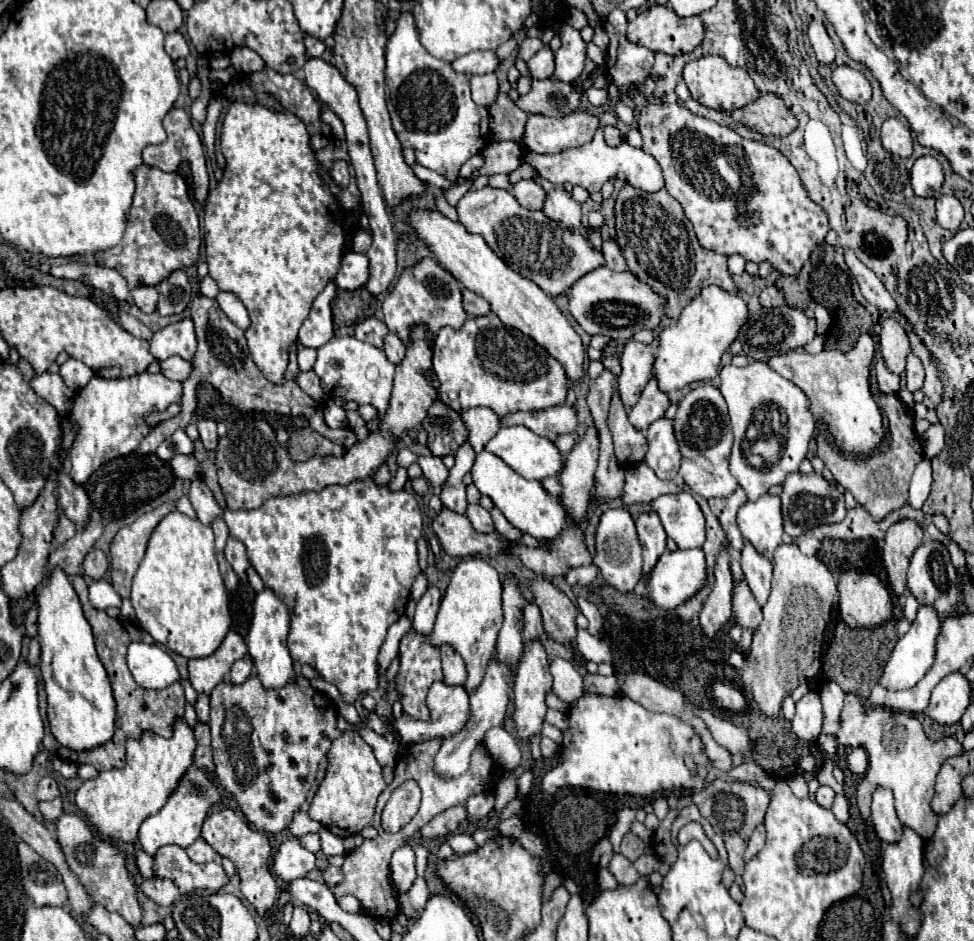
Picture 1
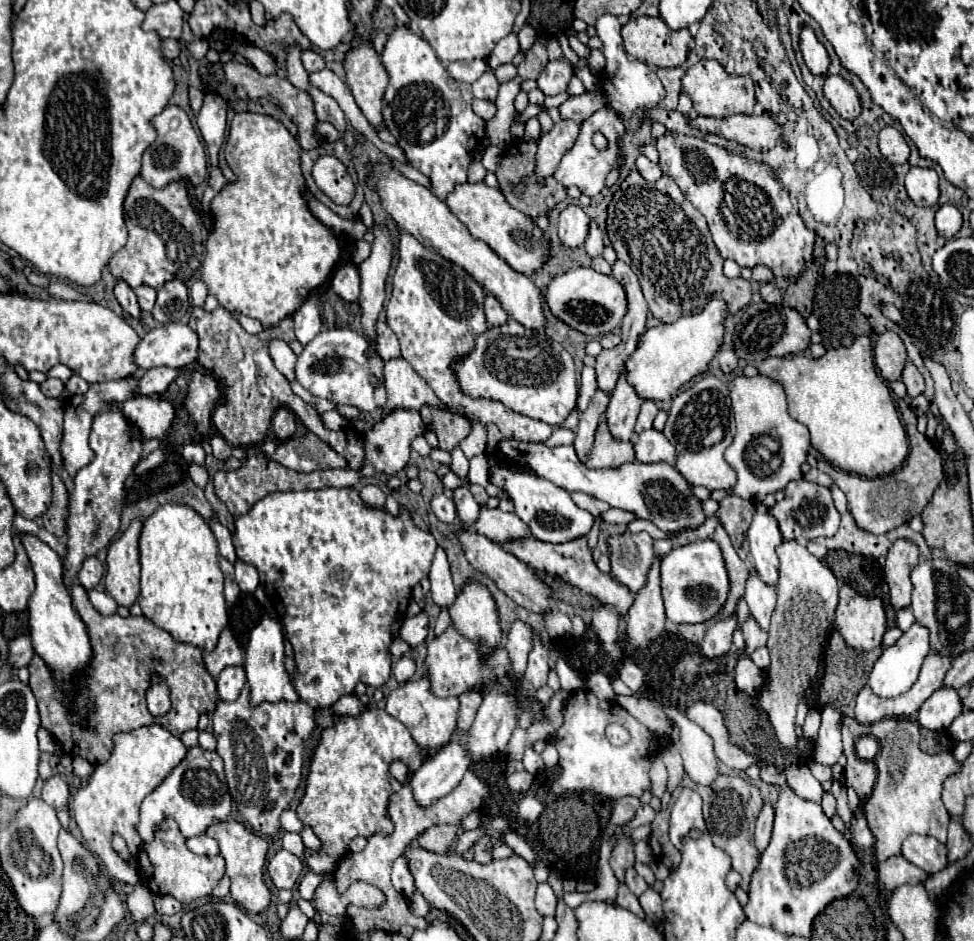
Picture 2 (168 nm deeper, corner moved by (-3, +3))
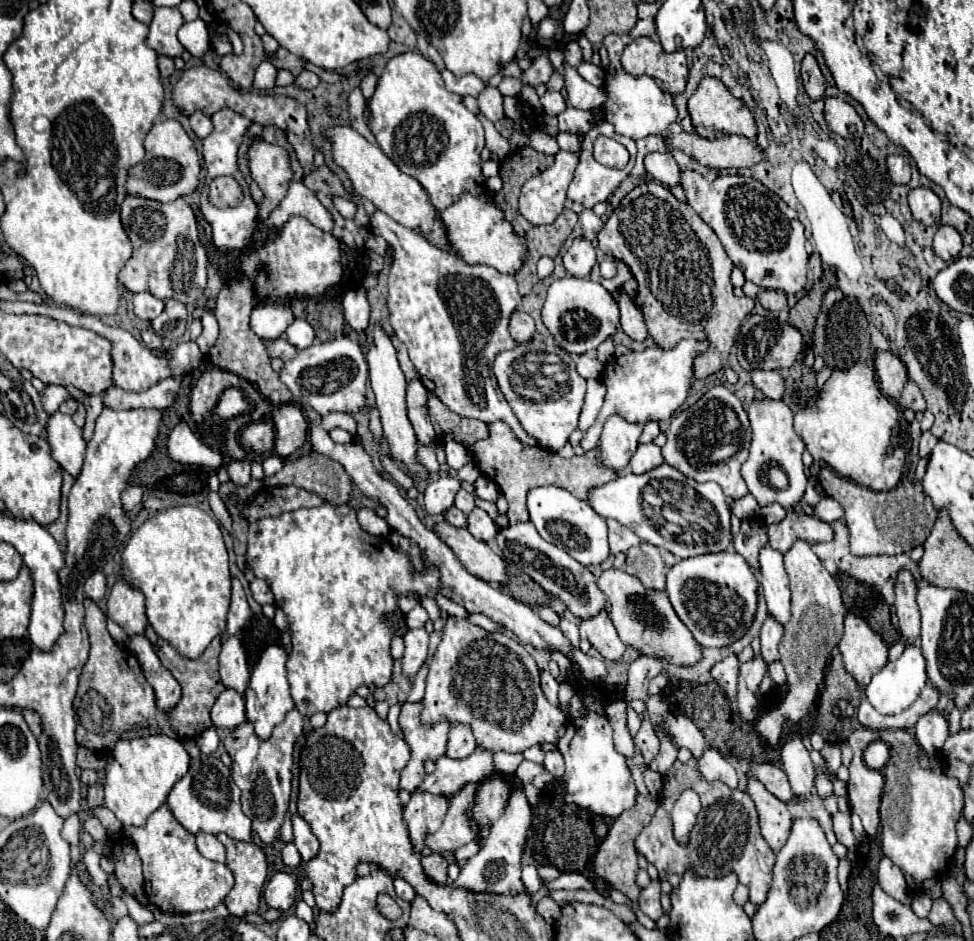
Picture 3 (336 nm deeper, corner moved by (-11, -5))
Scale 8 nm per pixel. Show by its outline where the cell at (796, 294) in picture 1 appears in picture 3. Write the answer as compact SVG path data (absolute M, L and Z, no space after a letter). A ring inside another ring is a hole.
M817 282L805 296L801 298L795 306L793 306L793 312L791 312L791 324L795 328L801 330L803 338L805 338L805 344L811 344L813 340L813 326L815 326L815 318L819 314L819 308L821 308L821 300L819 300L819 292L821 296L825 294L825 284Z

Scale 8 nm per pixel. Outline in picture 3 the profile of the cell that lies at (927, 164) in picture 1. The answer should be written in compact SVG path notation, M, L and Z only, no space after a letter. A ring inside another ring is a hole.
M913 188L909 192L909 206L919 222L927 226L941 222L941 200L931 188Z

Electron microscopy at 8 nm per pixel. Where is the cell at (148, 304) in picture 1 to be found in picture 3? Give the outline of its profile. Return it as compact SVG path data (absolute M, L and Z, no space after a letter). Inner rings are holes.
M145 292L133 296L133 306L135 306L135 314L147 322L155 320L163 312L163 300L159 300L151 294L145 294Z

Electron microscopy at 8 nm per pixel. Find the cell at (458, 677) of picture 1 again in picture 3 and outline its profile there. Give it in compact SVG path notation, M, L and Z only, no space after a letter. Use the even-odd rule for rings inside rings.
M455 616L447 618L441 644L429 662L421 720L423 724L439 720L469 724L477 744L493 752L523 752L541 742L557 744L567 726L565 714L551 706L539 688L535 660L517 640L487 632Z

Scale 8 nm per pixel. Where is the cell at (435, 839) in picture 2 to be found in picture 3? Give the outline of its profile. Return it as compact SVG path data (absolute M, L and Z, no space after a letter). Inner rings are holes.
M431 852L429 856L423 856L423 858L421 858L421 864L423 864L425 874L427 874L429 878L433 878L433 880L439 882L439 884L447 882L447 866L449 866L449 862L447 862L441 854Z

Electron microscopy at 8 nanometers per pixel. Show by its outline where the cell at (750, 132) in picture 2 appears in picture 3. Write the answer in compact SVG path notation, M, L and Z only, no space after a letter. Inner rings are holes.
M681 132L667 138L667 144L681 148L683 152L695 156L703 166L717 170L723 168L751 168L765 158L765 150L757 140L743 136L723 136L723 138L699 138L695 132Z

